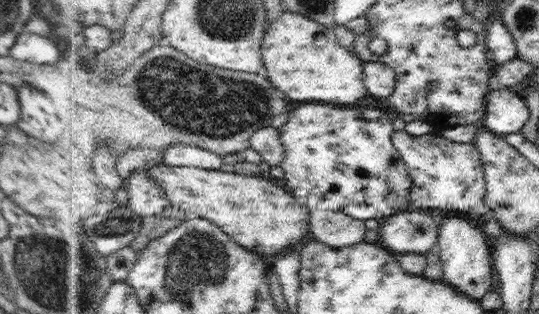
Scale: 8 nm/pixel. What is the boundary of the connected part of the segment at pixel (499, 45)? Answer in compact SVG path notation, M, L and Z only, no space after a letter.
M505 19L489 23L487 42L496 66L505 65L518 54L515 39L513 39L511 29L507 27Z

